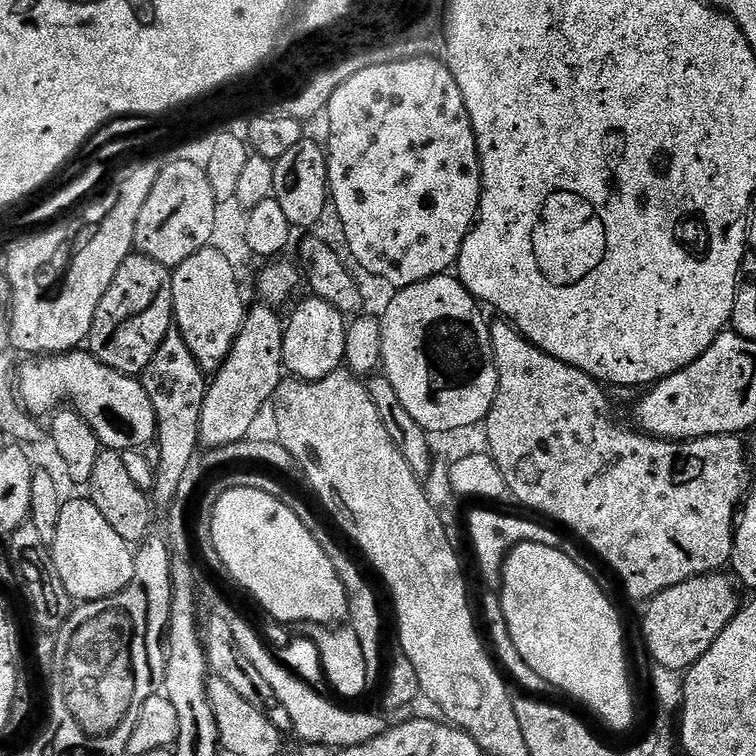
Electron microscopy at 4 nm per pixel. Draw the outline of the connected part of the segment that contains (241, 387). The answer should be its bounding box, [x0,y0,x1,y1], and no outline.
[200,302,285,449]

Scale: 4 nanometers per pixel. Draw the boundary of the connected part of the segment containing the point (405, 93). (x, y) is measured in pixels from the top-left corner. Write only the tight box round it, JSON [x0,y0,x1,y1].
[326,57,480,288]

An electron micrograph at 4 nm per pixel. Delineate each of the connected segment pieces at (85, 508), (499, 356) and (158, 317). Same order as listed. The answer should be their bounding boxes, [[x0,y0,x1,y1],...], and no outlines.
[[50,498,136,602],[486,322,746,602],[86,252,174,376]]

